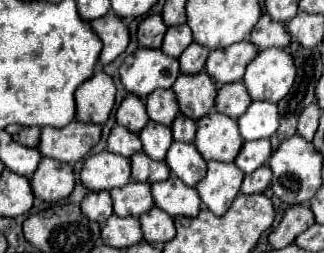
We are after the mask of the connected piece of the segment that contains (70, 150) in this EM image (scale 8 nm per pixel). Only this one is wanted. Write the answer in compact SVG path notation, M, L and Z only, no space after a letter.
M78 121L60 129L44 127L38 151L42 157L50 157L60 163L76 163L98 143L100 131L100 125L84 125Z

